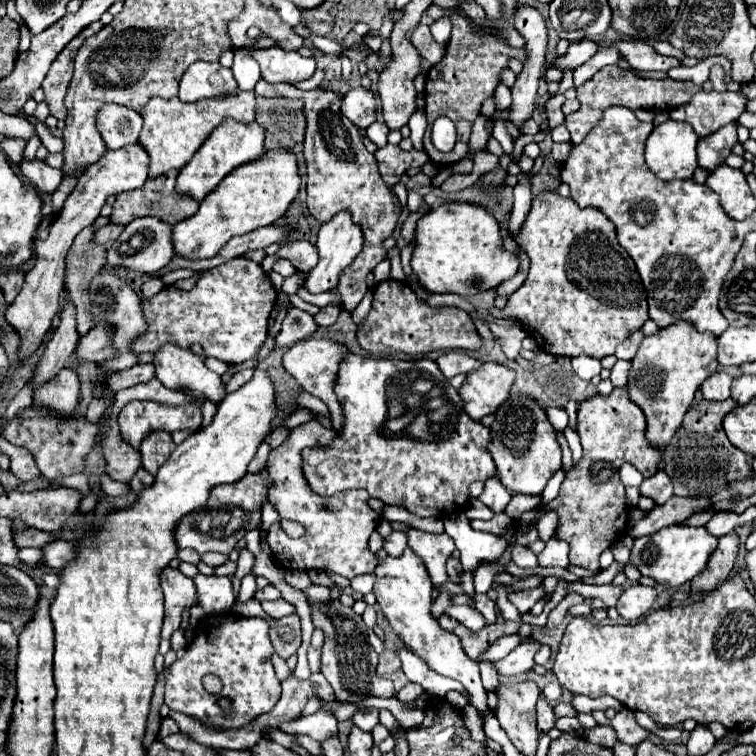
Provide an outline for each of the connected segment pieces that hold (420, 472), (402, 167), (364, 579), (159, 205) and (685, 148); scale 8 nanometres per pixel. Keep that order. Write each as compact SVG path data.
M346 353L340 361L334 393L344 409L344 429L330 447L302 451L302 469L314 493L334 495L362 487L370 497L386 505L400 505L418 517L444 517L466 509L472 481L486 481L496 475L488 451L488 443L492 443L490 429L466 415L458 389L448 383L434 361Z
M386 145L376 151L376 161L380 167L380 175L384 183L390 187L394 203L398 203L398 197L394 193L394 185L400 181L402 173L410 167L422 167L428 161L428 155L424 151L402 151L398 145Z
M372 573L372 575L358 575L356 579L352 579L352 589L354 589L354 591L360 591L362 595L366 595L366 593L372 591L374 579L376 579L374 573Z
M172 169L172 171L168 171L168 175L158 175L156 179L148 177L146 183L144 183L144 187L140 187L140 189L132 189L132 191L120 193L116 197L114 207L112 207L110 223L114 223L114 225L128 225L136 217L150 215L150 217L156 217L156 219L160 219L160 221L164 221L168 225L174 225L174 223L178 223L178 221L194 215L198 211L198 201L182 197L182 195L178 195L174 191L174 203L172 203L172 179L176 183L176 175L178 175L178 171Z
M668 119L668 121L656 125L646 139L646 147L644 147L646 165L656 177L660 177L664 181L692 179L692 175L698 167L698 163L696 163L696 143L698 143L698 137L694 135L694 131L688 123L678 123L674 119Z

